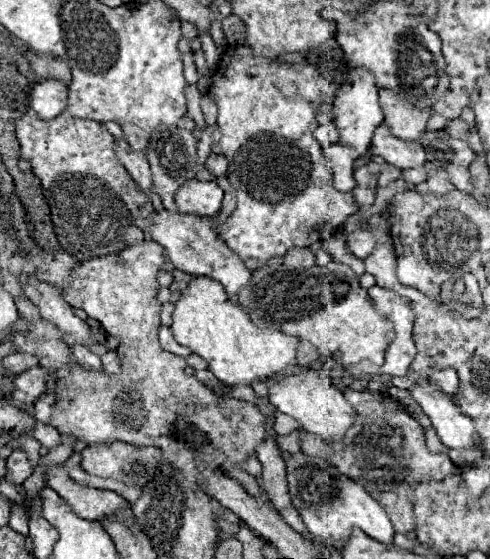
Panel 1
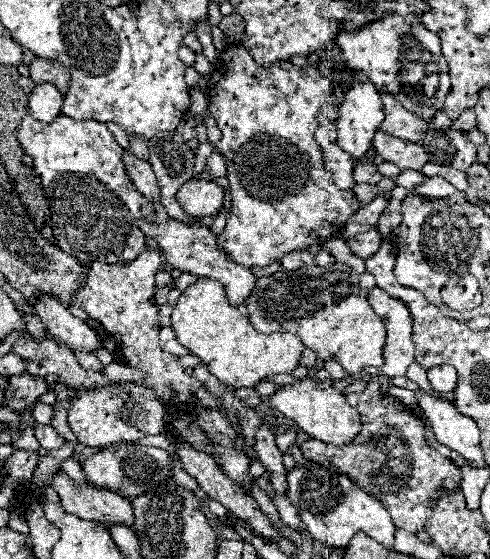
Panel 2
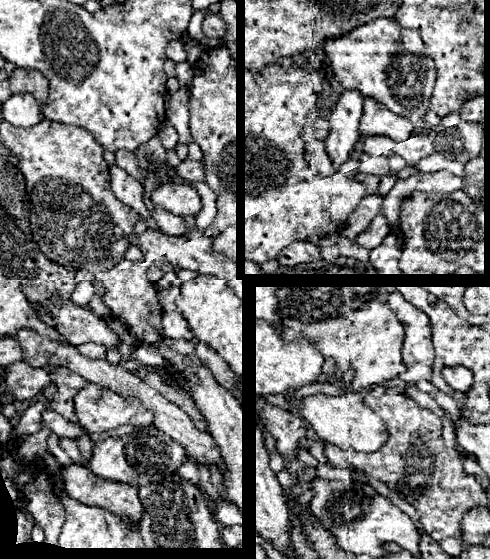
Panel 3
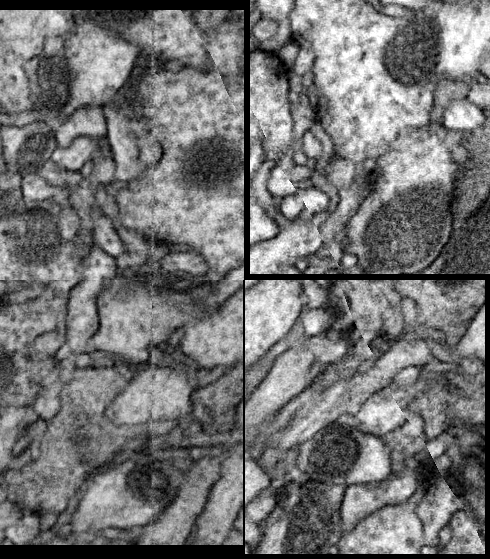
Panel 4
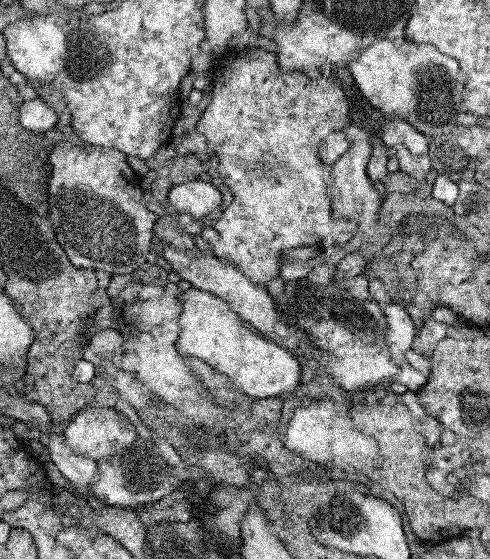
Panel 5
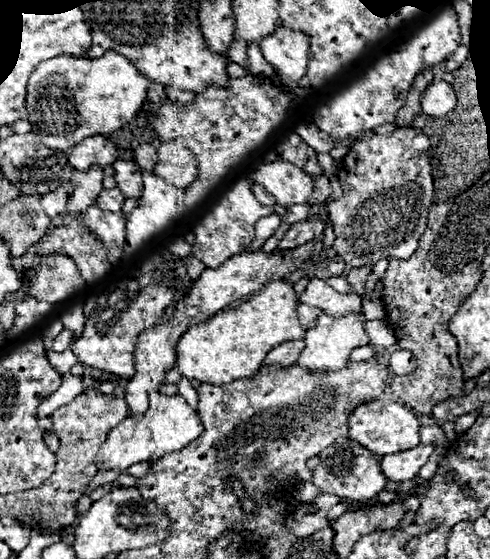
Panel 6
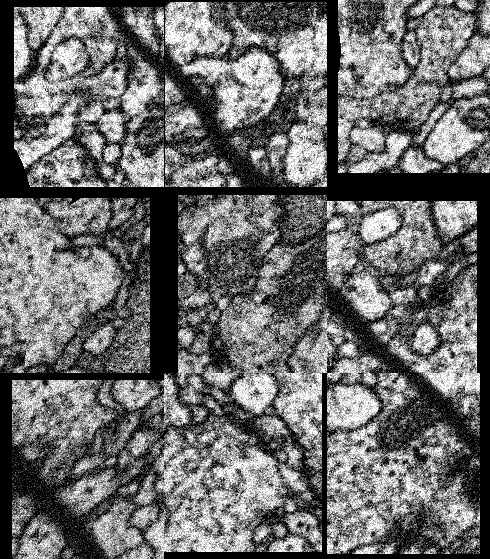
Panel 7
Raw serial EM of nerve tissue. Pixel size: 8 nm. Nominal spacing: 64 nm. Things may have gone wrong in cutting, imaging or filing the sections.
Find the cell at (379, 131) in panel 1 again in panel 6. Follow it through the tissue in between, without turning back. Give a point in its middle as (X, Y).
(86, 185)

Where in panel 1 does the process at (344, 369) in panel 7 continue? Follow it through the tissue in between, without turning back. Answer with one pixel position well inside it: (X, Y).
(92, 505)

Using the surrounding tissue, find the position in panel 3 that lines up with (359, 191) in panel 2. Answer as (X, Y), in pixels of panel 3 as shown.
(363, 182)

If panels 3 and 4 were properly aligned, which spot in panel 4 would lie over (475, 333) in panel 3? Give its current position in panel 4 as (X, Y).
(25, 303)

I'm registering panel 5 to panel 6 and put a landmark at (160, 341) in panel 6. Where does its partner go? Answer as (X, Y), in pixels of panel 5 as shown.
(314, 361)

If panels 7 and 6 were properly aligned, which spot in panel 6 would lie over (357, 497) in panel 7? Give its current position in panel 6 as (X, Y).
(188, 520)

